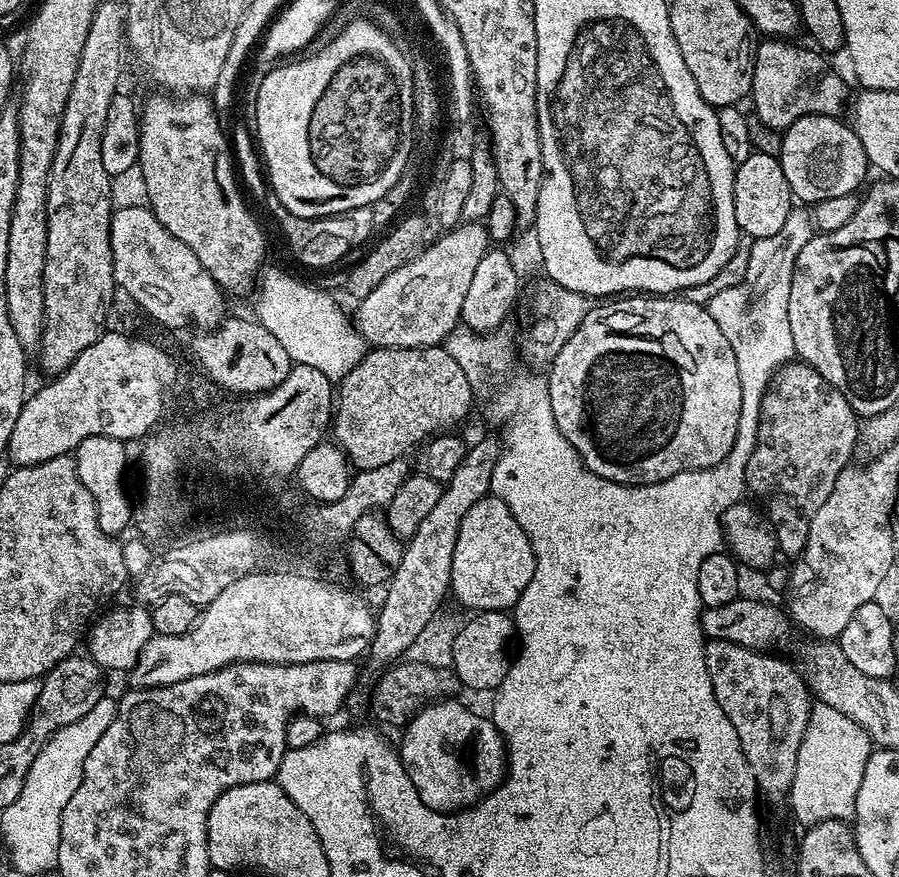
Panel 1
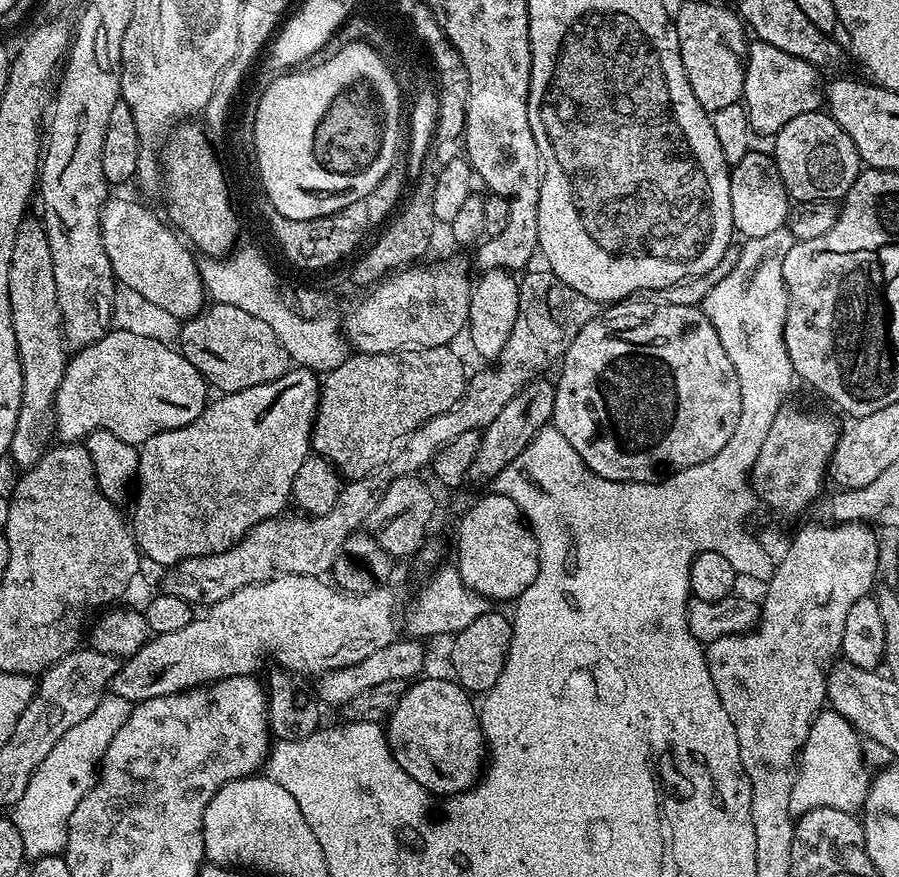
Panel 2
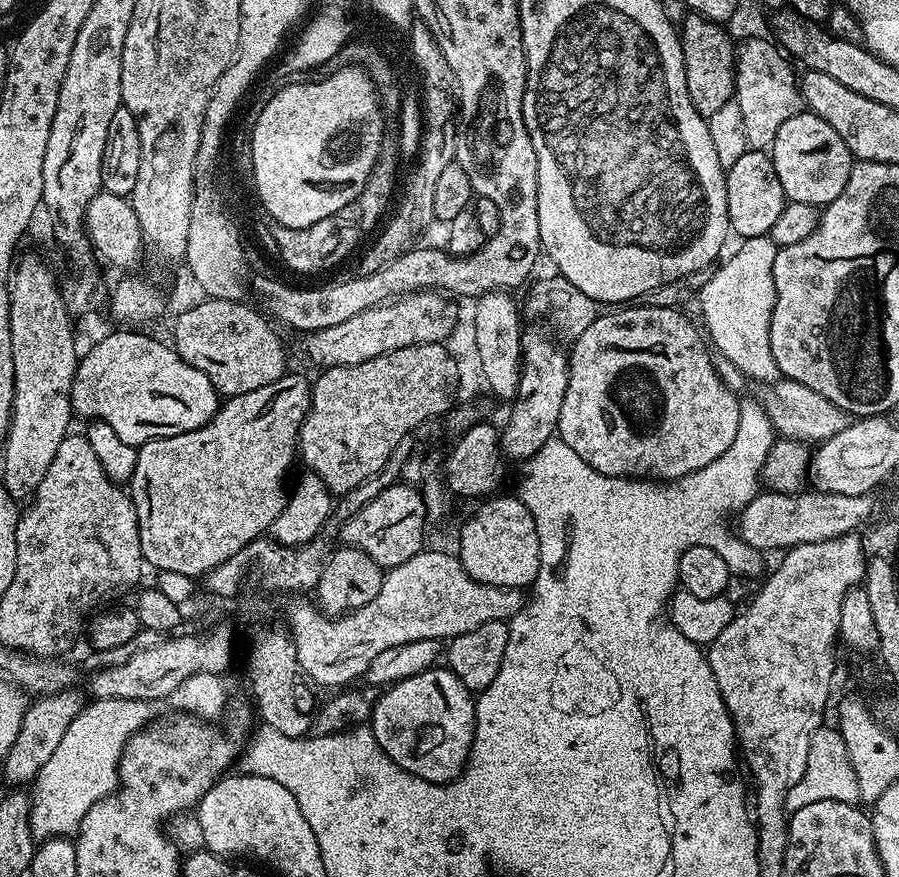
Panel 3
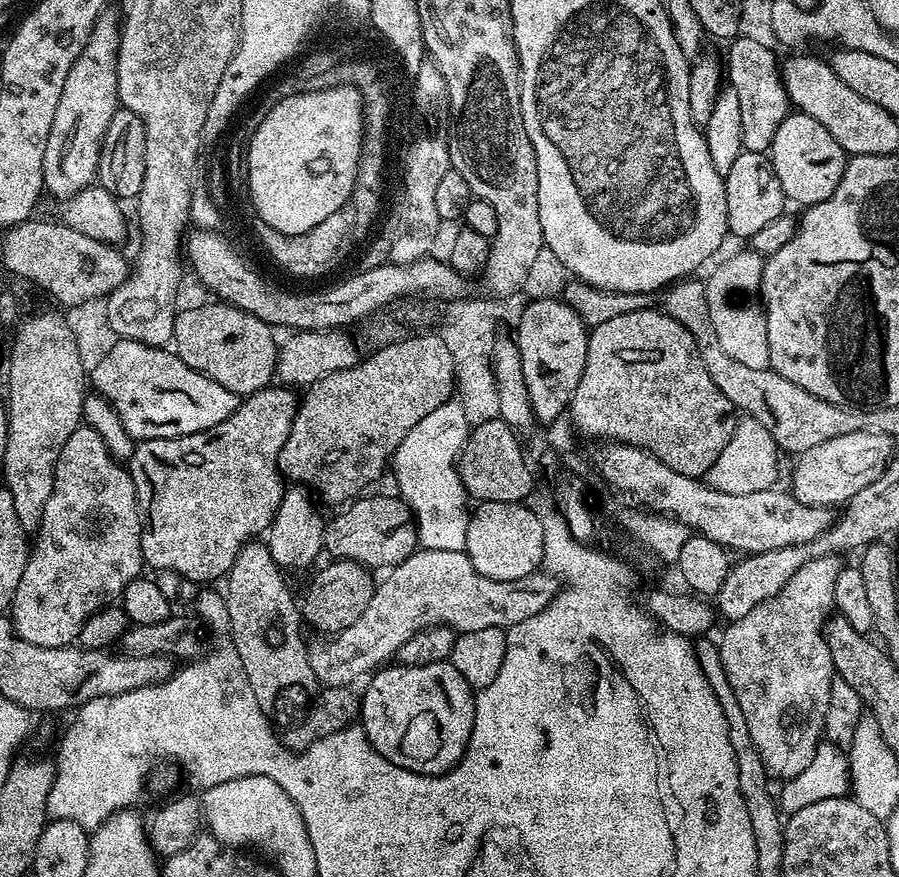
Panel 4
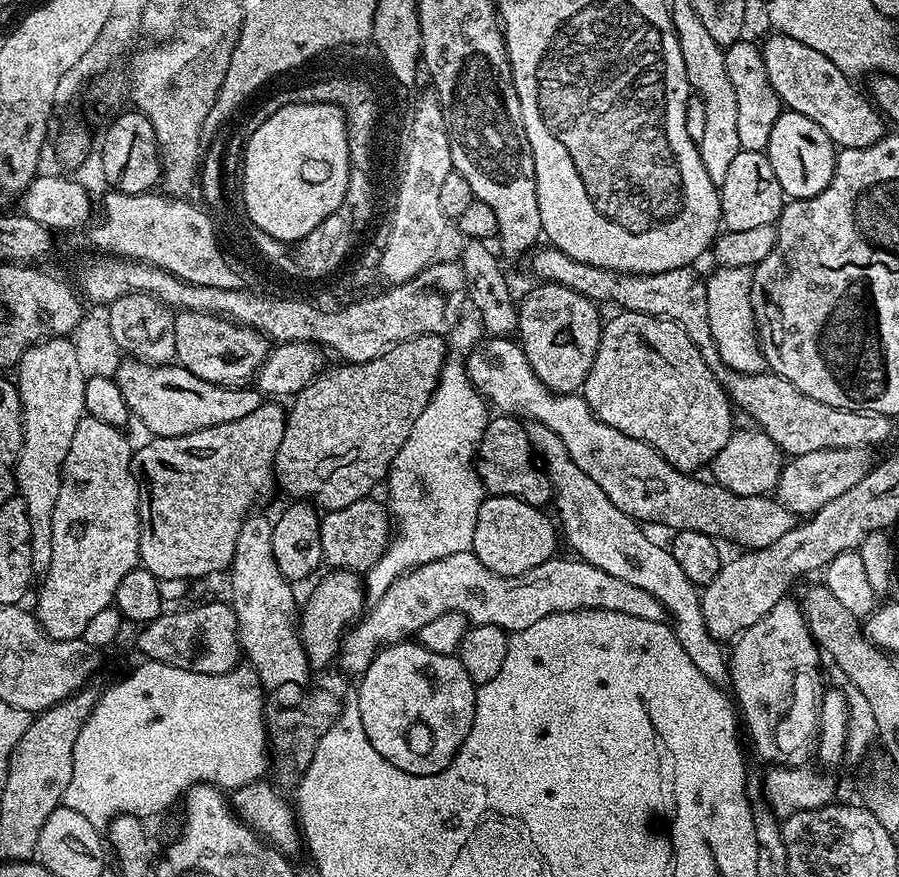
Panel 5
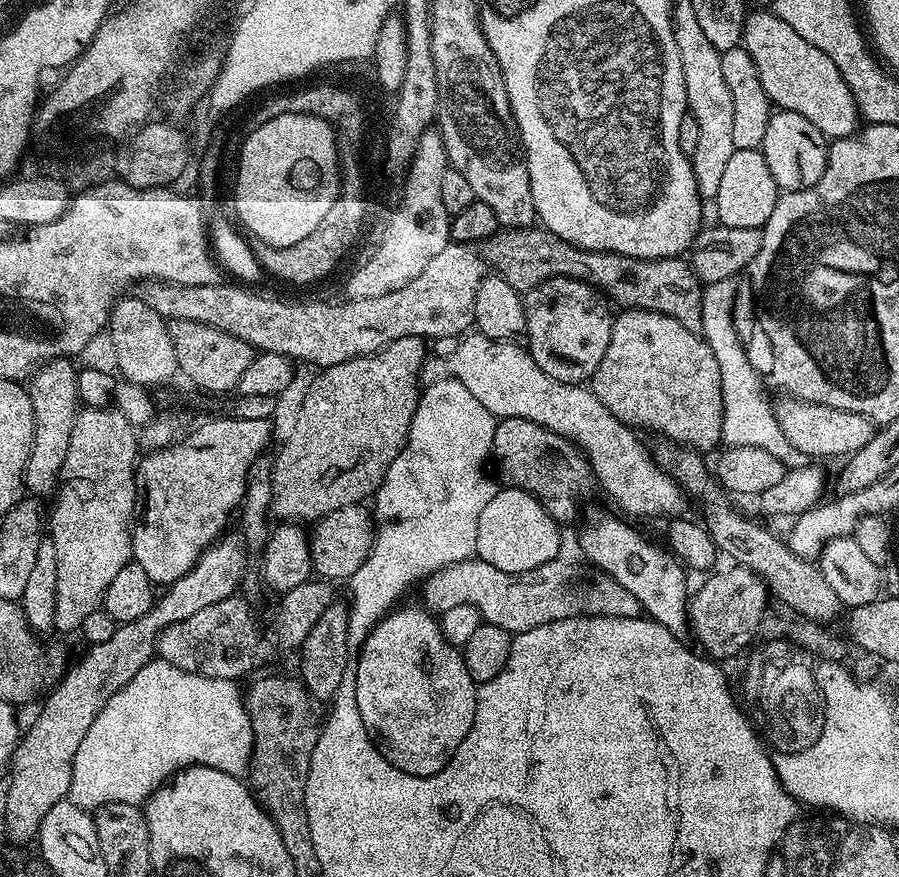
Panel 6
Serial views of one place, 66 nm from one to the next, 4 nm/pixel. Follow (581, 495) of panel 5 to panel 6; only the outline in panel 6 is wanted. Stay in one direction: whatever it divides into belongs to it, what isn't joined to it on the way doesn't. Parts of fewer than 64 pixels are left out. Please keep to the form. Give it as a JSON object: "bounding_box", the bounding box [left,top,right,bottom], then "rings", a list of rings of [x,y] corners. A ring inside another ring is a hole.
{"bounding_box":[580,510,689,640],"rings":[[[600,510],[587,514],[586,527],[580,534],[580,548],[597,571],[614,577],[620,586],[625,586],[636,597],[649,619],[666,626],[675,637],[683,640],[689,637],[688,574],[674,555],[663,547],[660,549],[646,542],[628,523]]]}

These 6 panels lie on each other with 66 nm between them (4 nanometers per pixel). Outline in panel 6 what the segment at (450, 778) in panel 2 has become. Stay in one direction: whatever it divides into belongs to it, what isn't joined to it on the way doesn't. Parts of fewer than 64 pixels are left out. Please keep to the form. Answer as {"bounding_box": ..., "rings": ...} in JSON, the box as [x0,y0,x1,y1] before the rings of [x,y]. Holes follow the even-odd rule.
{"bounding_box":[354,606,478,777],"rings":[[[423,606],[392,608],[374,626],[358,651],[354,676],[355,672],[354,699],[358,702],[358,714],[378,741],[381,754],[398,770],[419,777],[433,776],[445,768],[474,726],[478,686],[466,670],[461,649],[444,639],[439,619]]]}

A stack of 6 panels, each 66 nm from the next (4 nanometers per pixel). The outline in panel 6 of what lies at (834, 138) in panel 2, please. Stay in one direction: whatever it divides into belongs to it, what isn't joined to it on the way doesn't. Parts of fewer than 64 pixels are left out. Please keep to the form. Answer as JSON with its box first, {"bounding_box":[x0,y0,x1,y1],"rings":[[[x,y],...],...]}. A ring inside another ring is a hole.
{"bounding_box":[762,111,829,192],"rings":[[[773,111],[766,126],[762,151],[766,158],[766,166],[770,166],[770,174],[774,174],[777,189],[793,192],[814,186],[814,182],[818,182],[818,178],[822,178],[826,170],[829,143],[822,130],[818,130],[814,122],[802,118],[802,114]]]}

